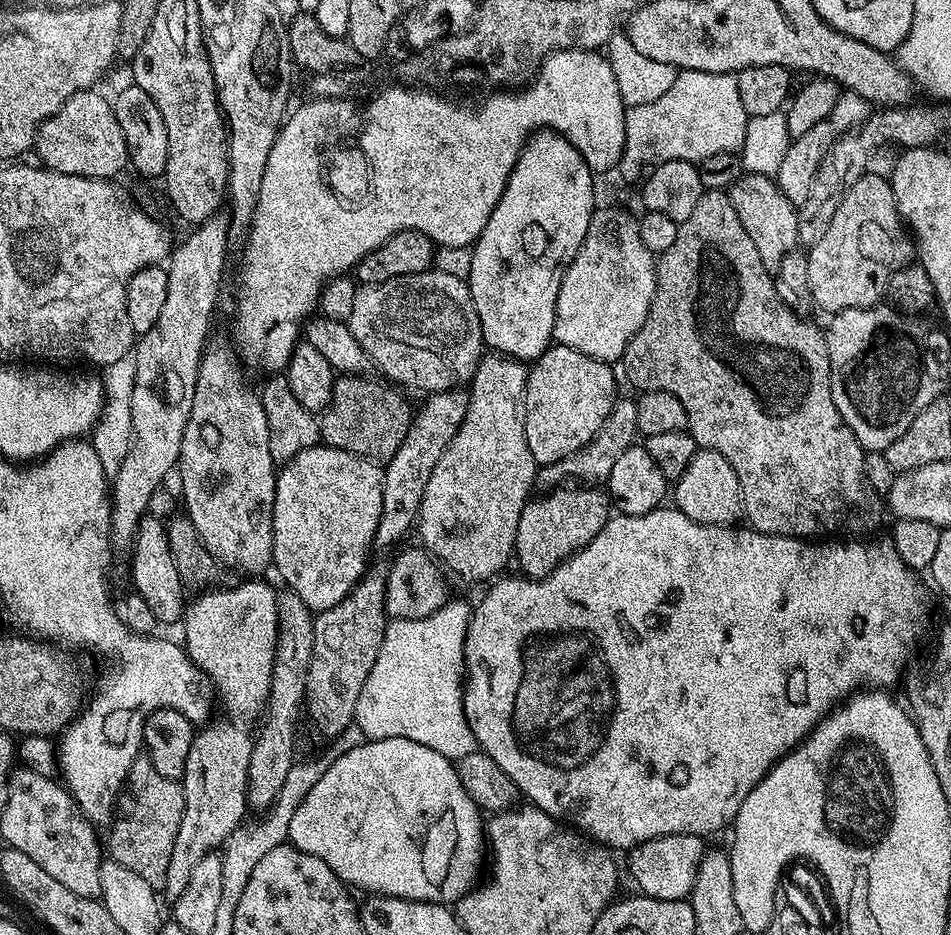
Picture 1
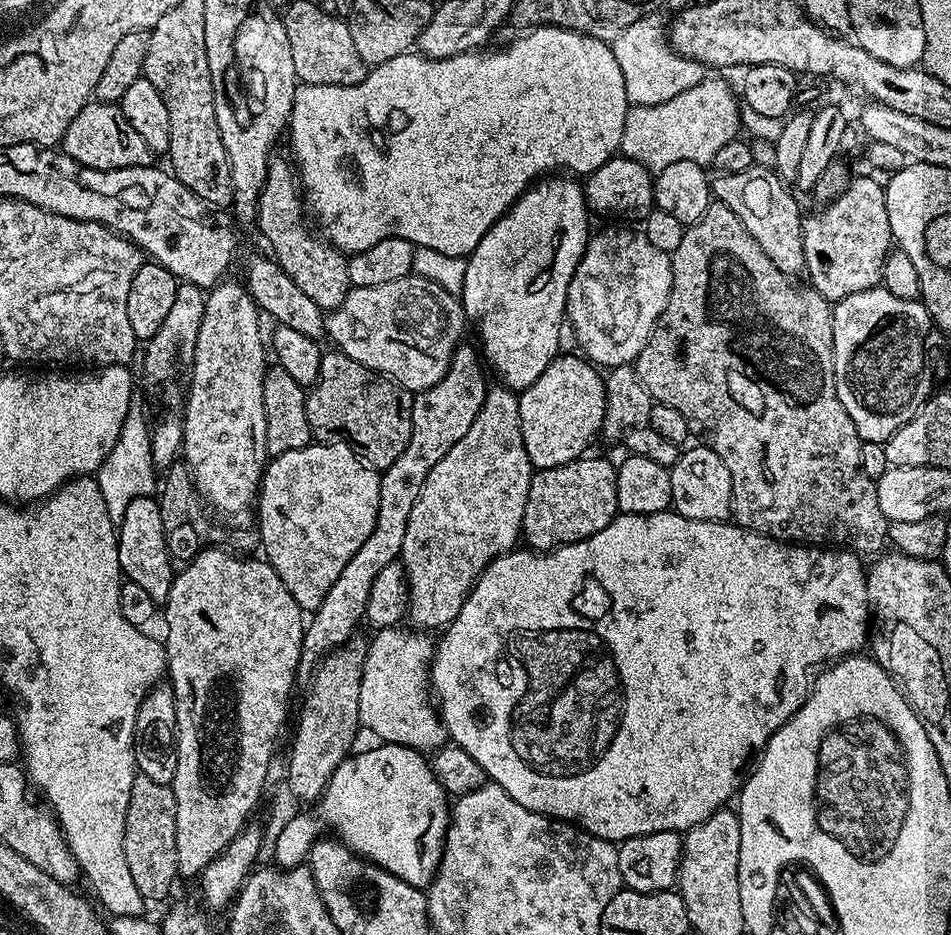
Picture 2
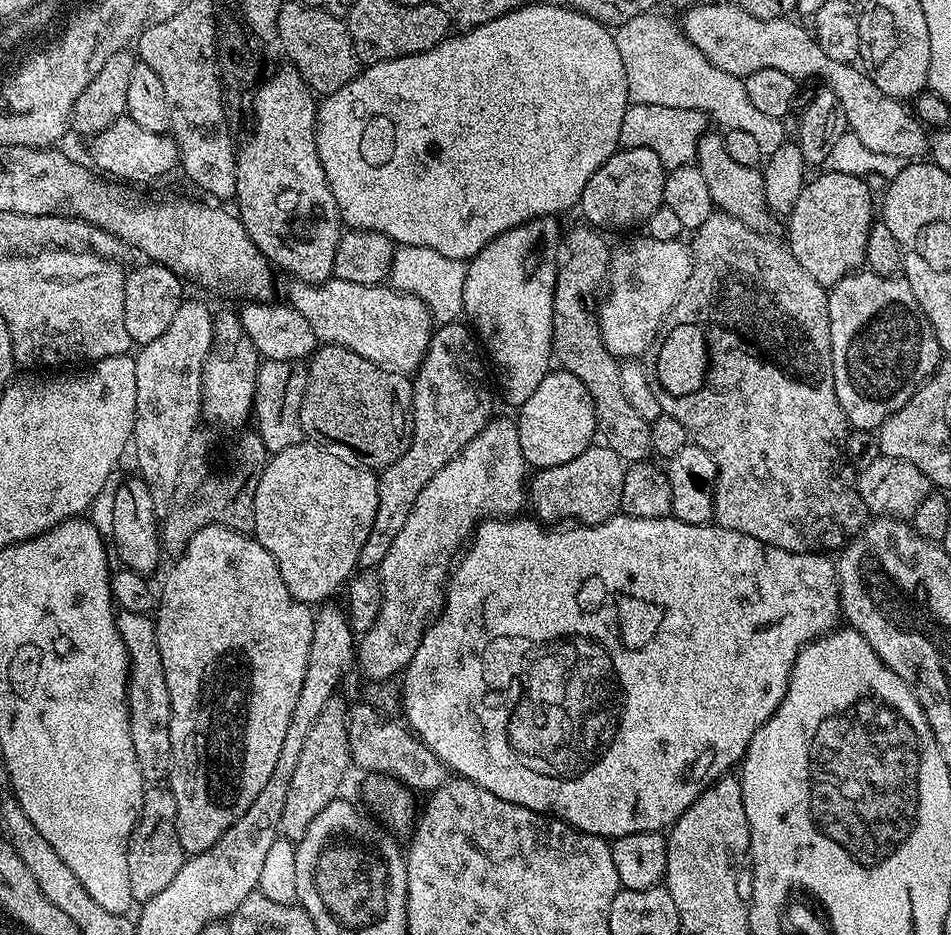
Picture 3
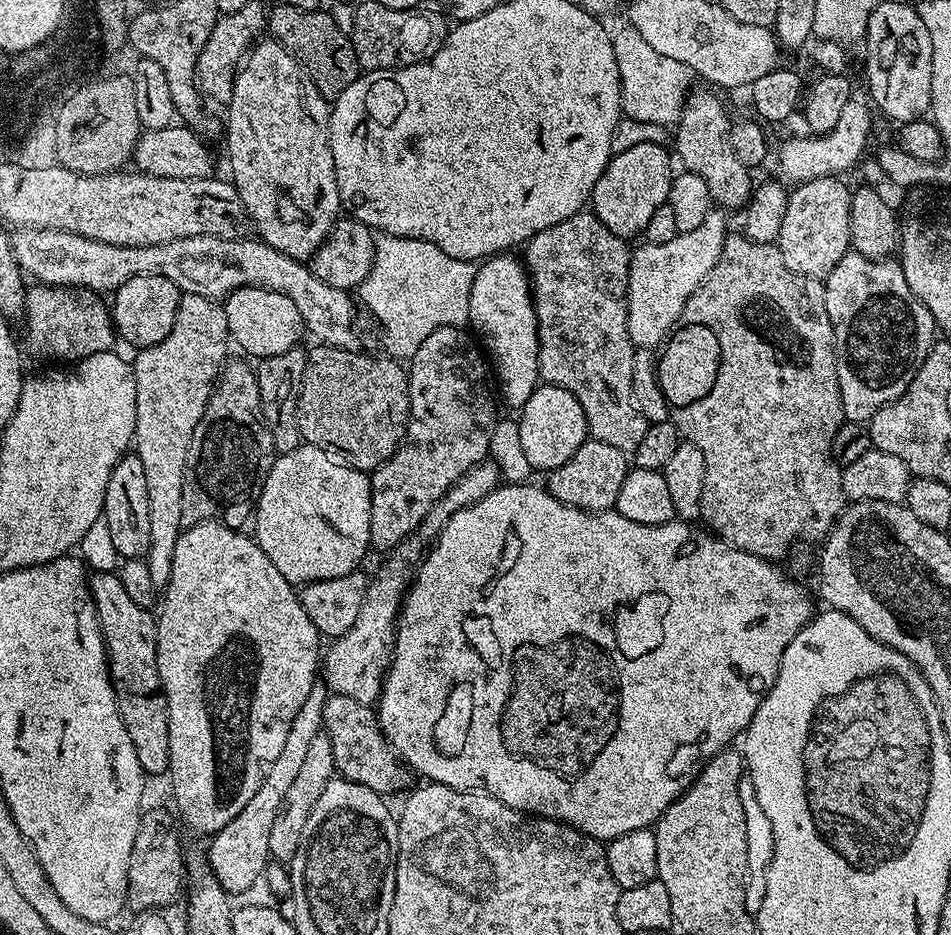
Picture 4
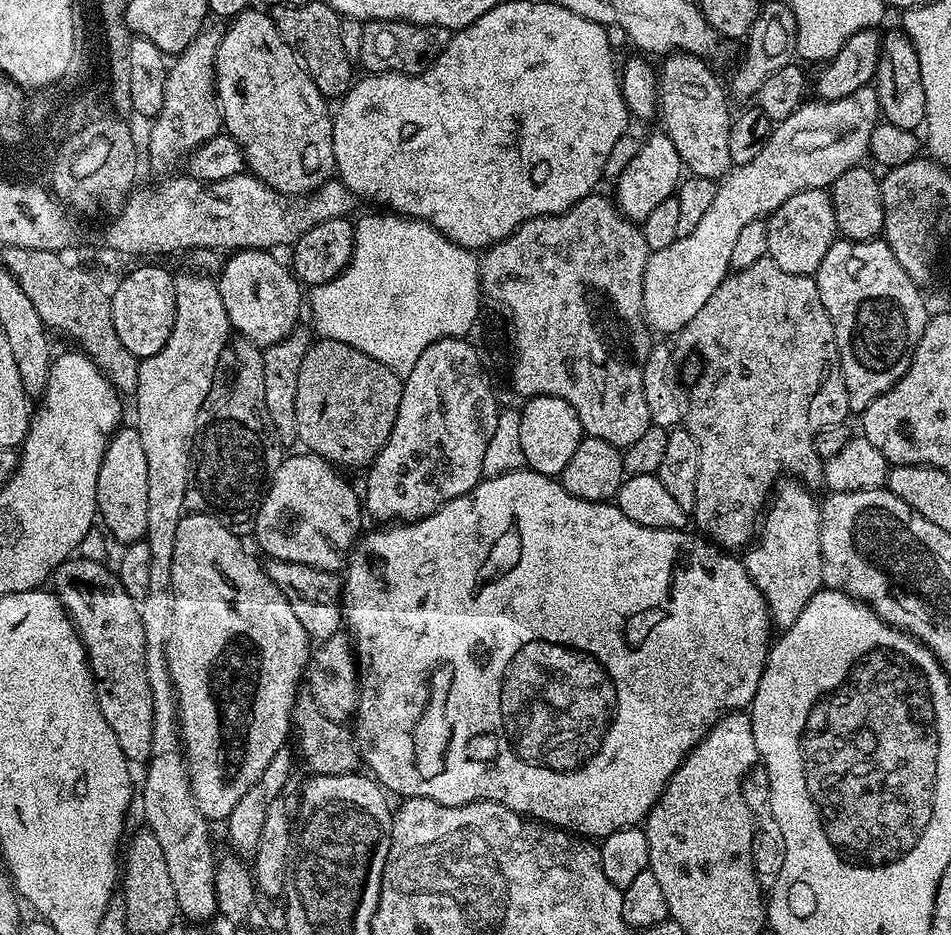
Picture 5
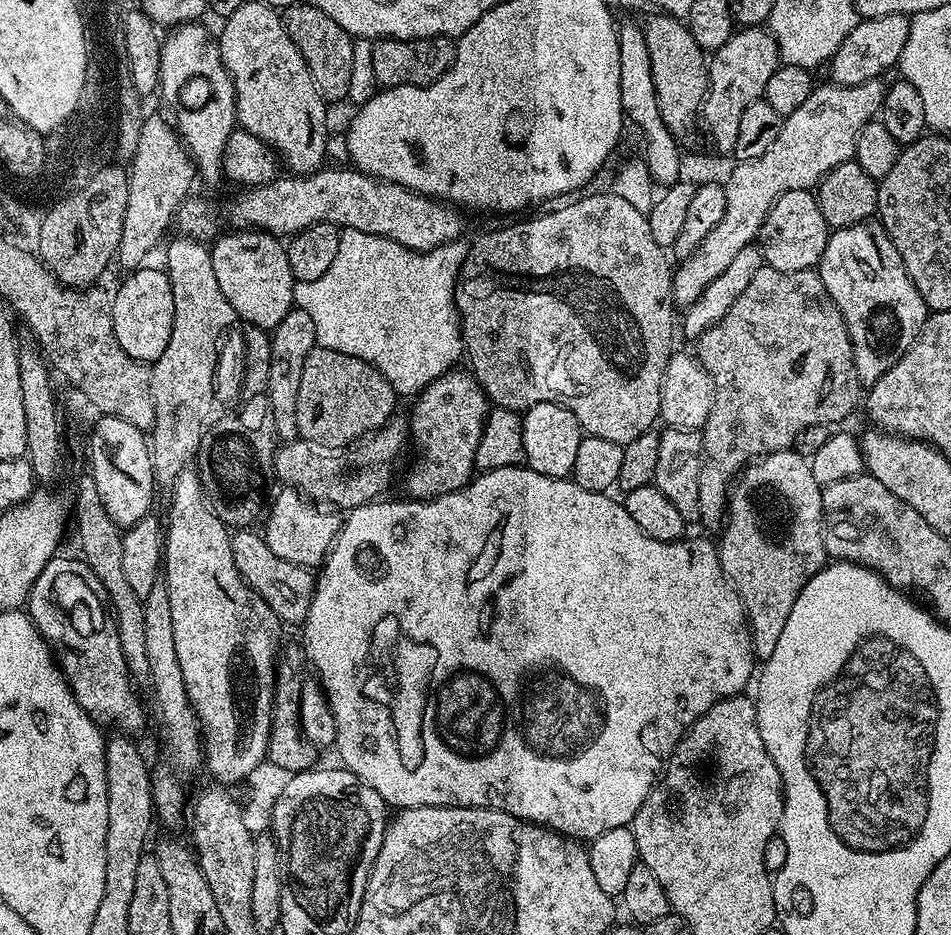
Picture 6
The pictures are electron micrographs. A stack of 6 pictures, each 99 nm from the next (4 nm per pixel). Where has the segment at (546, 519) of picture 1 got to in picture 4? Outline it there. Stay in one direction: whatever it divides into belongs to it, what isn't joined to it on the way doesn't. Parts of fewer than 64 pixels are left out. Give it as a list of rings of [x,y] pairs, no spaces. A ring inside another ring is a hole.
[[[589,438],[582,446],[578,446],[570,462],[547,473],[546,487],[554,498],[558,498],[558,502],[570,508],[580,508],[584,512],[607,512],[615,509],[618,490],[622,490],[622,482],[629,470],[629,457],[618,450],[618,446]]]

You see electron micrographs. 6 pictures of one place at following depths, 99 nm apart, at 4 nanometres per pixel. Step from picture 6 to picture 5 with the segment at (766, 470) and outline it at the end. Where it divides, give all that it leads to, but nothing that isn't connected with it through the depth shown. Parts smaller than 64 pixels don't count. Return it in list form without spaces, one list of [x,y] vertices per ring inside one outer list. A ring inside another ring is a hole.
[[[795,478],[781,479],[771,497],[770,507],[763,513],[754,543],[742,556],[750,578],[768,604],[771,623],[780,624],[781,629],[794,623],[814,594],[824,588],[819,545],[821,505],[807,491],[811,492]]]

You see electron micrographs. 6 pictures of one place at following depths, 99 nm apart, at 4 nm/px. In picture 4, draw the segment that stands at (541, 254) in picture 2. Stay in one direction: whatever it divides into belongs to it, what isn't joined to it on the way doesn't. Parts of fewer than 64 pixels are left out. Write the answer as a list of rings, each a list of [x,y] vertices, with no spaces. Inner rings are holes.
[[[501,254],[488,257],[477,267],[468,311],[468,324],[476,327],[475,335],[484,336],[488,343],[486,352],[494,369],[499,399],[503,407],[505,404],[513,410],[524,408],[530,394],[541,383],[536,302],[527,267],[517,257],[516,260],[512,254]]]

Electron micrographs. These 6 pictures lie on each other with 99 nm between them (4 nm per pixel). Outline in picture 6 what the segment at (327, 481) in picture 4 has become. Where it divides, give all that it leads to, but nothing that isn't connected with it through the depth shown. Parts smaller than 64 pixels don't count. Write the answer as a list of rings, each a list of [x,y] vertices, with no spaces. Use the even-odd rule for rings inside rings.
[[[284,486],[279,490],[281,492],[277,494],[272,509],[270,504],[263,521],[265,524],[264,528],[262,527],[262,535],[266,546],[270,546],[270,550],[278,558],[309,570],[323,565],[324,559],[332,551],[332,545],[336,543],[336,535],[339,534],[342,523],[341,517],[335,511],[317,506],[291,486]]]

